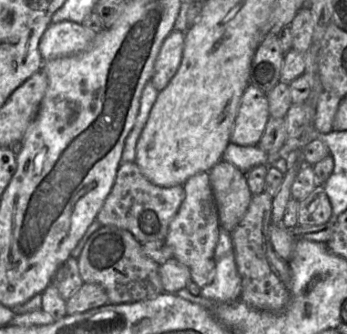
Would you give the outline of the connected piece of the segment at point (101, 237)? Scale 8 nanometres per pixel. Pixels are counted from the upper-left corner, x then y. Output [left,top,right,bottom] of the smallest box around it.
[78,226,164,304]

